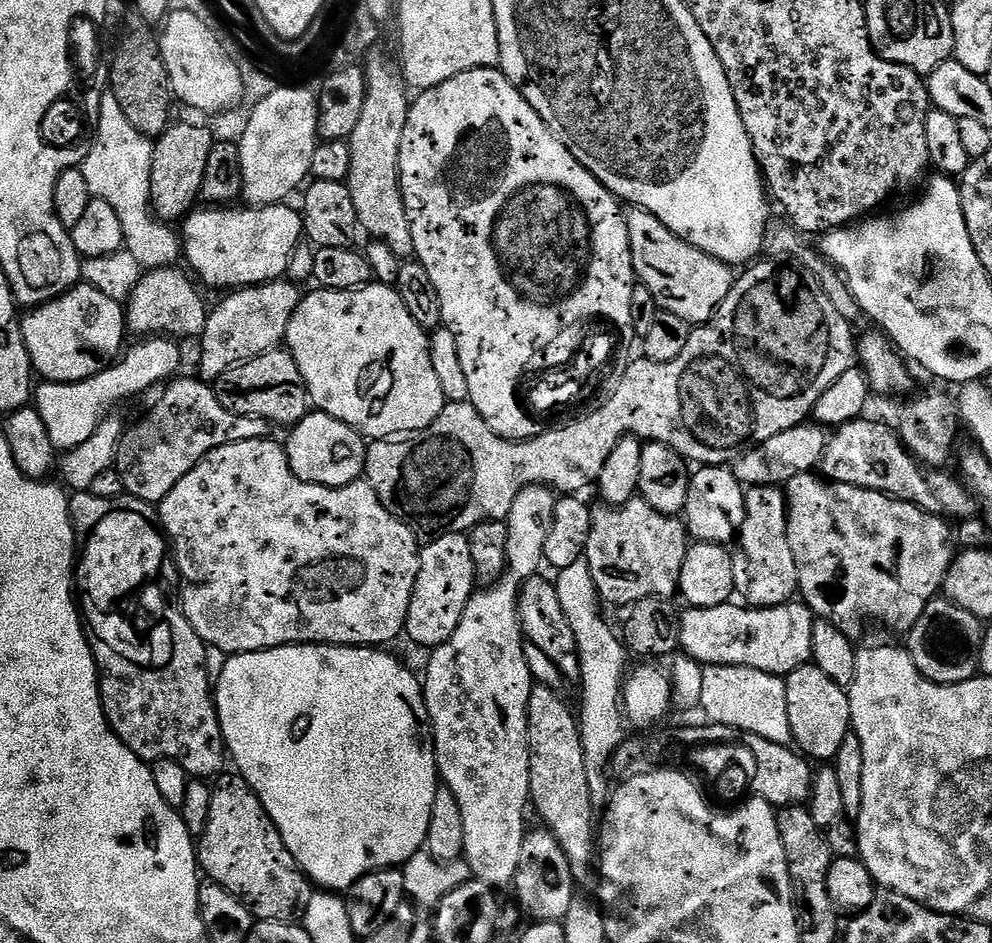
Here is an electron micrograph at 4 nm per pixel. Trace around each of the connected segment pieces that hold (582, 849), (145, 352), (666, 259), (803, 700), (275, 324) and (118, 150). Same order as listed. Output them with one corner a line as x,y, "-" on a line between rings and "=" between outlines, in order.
533,685
530,694
530,702
527,704
527,736
528,736
528,749
530,750
530,786
531,794
529,796
531,805
533,809
536,808
539,816
544,820
545,829
552,833
552,836
558,842
559,846
562,848
563,853
566,854
568,863
570,864
570,872
575,883
580,884
580,882
586,881
590,876
590,866
595,863
596,851
598,848
597,833
596,833
596,821
594,822
594,815
596,815
596,809
592,804
592,799
590,798
590,788
586,777
585,759
582,758
582,744
581,744
581,734
579,728
579,721
575,716
575,713
568,708
567,704
562,700
561,693
558,693
553,688
548,688
544,685
=
144,338
139,342
141,344
134,345
132,349
129,347
115,363
96,376
69,384
44,382
41,383
41,388
39,385
39,395
41,392
42,395
48,396
50,407
64,408
64,432
56,430
52,434
52,441
57,449
76,448
82,442
86,442
86,438
93,436
100,421
105,419
112,410
110,408
119,400
124,400
127,396
136,396
139,392
154,387
159,380
171,381
179,373
176,371
180,368
180,348
175,339
=
629,207
626,219
636,279
646,286
646,290
650,290
650,294
654,294
657,309
678,314
678,318
693,326
707,324
718,306
722,306
726,294
730,294
733,269
723,264
717,256
706,254
690,242
675,236
644,208
=
811,662
794,669
786,677
786,681
787,709
795,747
813,761
835,761
838,749
842,747
842,741
846,739
846,734
852,727
847,691
830,678
826,678
826,674
822,674
822,670
818,670
=
287,278
270,280
266,284
257,284
232,290
217,308
208,313
204,333
198,338
200,344
200,372
205,381
214,382
228,368
243,364
263,352
273,351
276,344
288,334
288,323
302,299
297,285
=
111,94
101,95
100,117
96,127
96,137
92,139
90,154
86,154
82,165
86,178
86,186
92,198
107,202
114,214
118,214
118,222
122,222
124,248
138,258
141,267
146,270
161,266
172,266
182,256
182,240
171,232
165,221
157,220
152,211
150,198
150,166
152,165
153,141
143,136
122,114
122,106
118,106
118,98

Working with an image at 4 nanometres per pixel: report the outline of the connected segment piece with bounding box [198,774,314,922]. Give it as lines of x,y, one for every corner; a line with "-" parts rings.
220,774
215,777
210,798
210,814
206,818
204,831
198,836
199,867
207,879
226,886
230,894
239,896
241,902
250,909
257,921
291,921
303,913
314,893
314,885
308,875
298,866
294,854
286,850
286,842
282,842
282,834
278,834
278,826
274,826
270,814
266,814
258,794
254,794
246,778
239,774
224,775

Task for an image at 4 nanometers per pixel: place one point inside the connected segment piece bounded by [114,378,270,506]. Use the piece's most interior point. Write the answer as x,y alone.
187,422

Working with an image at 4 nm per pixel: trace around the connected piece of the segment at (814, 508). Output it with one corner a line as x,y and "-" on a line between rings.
803,472
789,480
786,495
790,554
794,554
798,592
803,603
819,619
829,620
854,642
863,638
867,624
877,624
888,632
911,632
918,618
922,618
922,610
937,599
952,564
954,532
950,526
948,529
949,521
910,502
897,500
887,492
834,484
812,472

